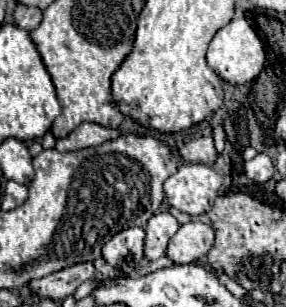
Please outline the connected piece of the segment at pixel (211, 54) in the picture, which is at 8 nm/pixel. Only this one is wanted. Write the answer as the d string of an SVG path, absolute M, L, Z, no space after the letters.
M232 18L212 38L212 42L208 46L206 60L208 60L208 66L224 82L228 82L228 84L246 84L246 82L252 82L260 74L260 70L264 68L266 52L264 52L264 46L262 46L260 38L252 30L252 26L246 22L246 18Z

